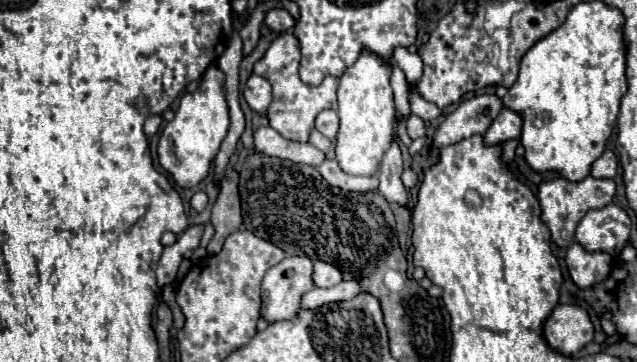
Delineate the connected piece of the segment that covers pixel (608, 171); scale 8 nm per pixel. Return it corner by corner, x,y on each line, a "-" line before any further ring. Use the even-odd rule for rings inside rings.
606,150
594,164
592,164
592,176
594,178
614,178
618,170
618,158
612,150

